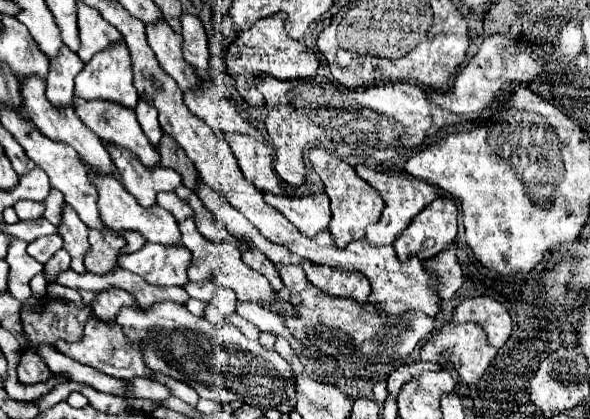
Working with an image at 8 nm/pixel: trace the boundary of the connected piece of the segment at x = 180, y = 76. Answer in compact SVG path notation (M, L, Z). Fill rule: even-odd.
M156 21L152 25L146 25L146 35L150 47L158 57L160 67L178 83L182 91L198 85L196 71L182 57L180 33L174 33L166 21Z

